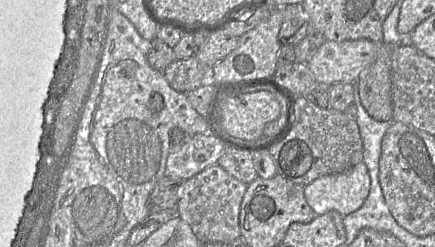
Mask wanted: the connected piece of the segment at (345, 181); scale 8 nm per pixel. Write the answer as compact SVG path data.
M362 161L345 172L314 180L304 187L304 195L316 215L335 210L346 216L363 205L370 185L369 171Z

